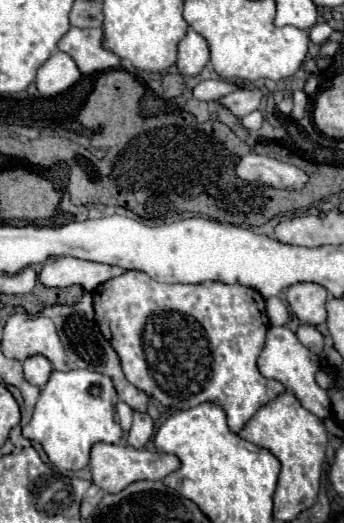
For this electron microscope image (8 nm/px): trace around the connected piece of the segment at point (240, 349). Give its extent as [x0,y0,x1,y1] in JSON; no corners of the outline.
[92,270,286,434]

